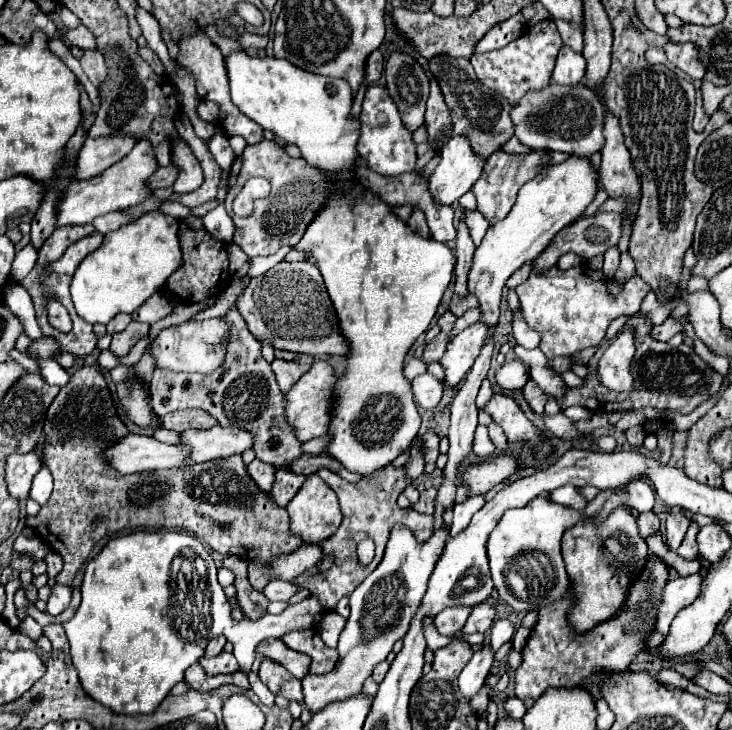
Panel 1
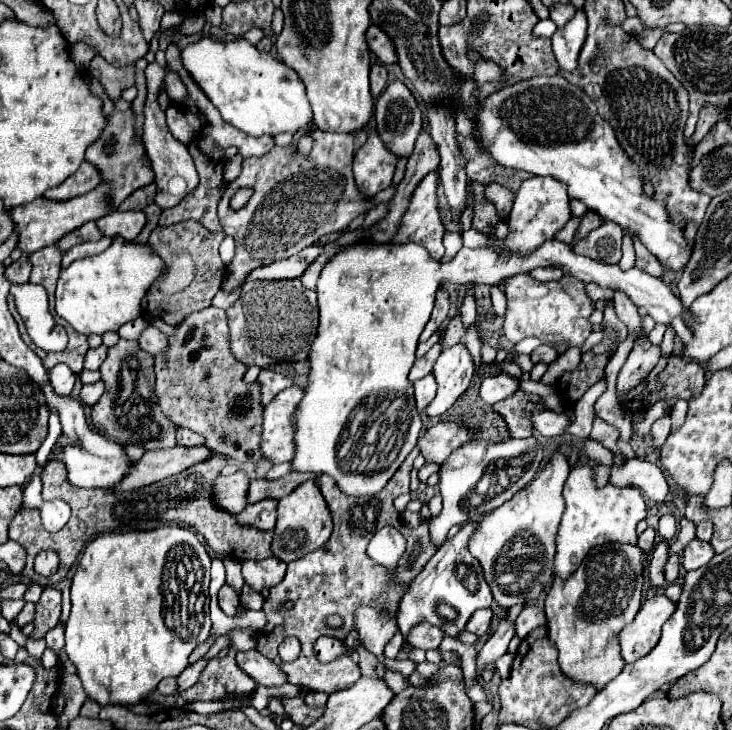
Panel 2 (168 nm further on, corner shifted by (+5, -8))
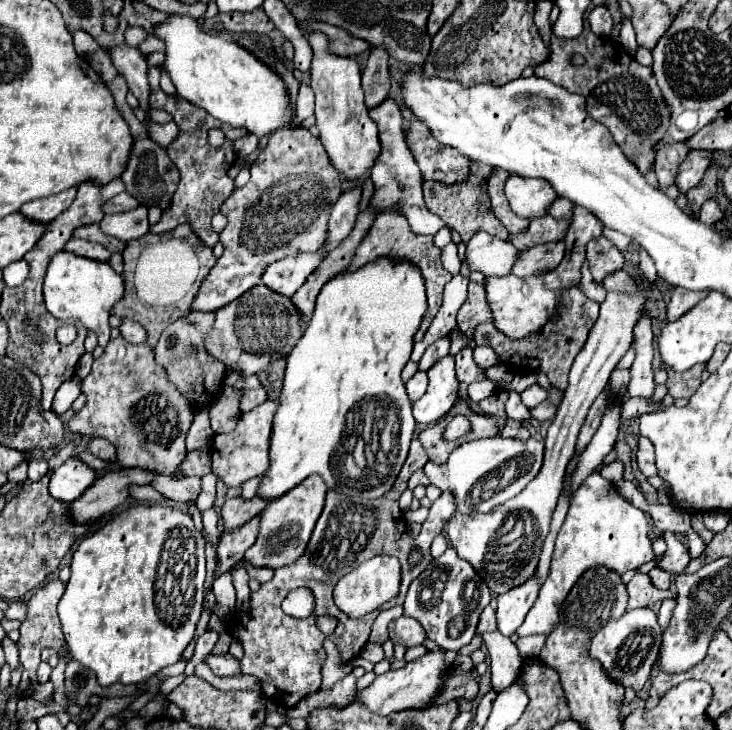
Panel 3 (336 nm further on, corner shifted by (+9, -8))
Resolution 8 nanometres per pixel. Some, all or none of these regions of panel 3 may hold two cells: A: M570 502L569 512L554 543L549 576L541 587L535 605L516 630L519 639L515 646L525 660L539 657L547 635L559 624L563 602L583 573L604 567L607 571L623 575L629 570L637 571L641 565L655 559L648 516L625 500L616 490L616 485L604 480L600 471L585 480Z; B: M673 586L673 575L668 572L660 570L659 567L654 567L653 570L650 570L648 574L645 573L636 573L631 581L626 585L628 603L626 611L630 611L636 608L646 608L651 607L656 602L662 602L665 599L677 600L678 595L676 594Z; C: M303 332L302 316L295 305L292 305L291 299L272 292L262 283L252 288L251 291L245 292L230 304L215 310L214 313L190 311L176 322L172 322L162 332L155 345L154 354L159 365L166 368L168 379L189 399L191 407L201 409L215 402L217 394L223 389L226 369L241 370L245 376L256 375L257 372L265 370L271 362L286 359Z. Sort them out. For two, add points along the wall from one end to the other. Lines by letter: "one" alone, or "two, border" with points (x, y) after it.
A: two, border (546, 636), (543, 633), (531, 633), (519, 637)
B: two, border (648, 574), (648, 578), (656, 587), (660, 589), (671, 588)
C: two, border (214, 313), (211, 328), (202, 338), (203, 347), (226, 368)

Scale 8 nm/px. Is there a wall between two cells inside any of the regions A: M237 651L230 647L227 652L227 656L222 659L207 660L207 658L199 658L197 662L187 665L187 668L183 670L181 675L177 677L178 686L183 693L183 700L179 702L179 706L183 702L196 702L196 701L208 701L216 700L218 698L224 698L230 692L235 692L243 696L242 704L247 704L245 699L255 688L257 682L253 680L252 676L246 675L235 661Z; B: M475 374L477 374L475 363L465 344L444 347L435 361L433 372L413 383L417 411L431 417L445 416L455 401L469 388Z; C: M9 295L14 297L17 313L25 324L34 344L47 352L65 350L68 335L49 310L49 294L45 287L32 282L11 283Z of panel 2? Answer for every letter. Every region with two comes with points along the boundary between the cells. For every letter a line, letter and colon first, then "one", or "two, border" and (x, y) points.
A: two, border (210, 660), (195, 683), (182, 691)
B: two, border (432, 372), (437, 386), (436, 393), (423, 410), (424, 412)
C: one

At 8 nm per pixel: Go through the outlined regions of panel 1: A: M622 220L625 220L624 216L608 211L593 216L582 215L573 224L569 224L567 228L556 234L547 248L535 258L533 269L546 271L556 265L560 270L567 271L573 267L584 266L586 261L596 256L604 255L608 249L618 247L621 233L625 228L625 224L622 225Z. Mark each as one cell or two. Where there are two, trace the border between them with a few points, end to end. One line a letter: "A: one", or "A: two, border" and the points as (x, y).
A: two, border (585, 261), (574, 252), (566, 252), (555, 262), (556, 264)

